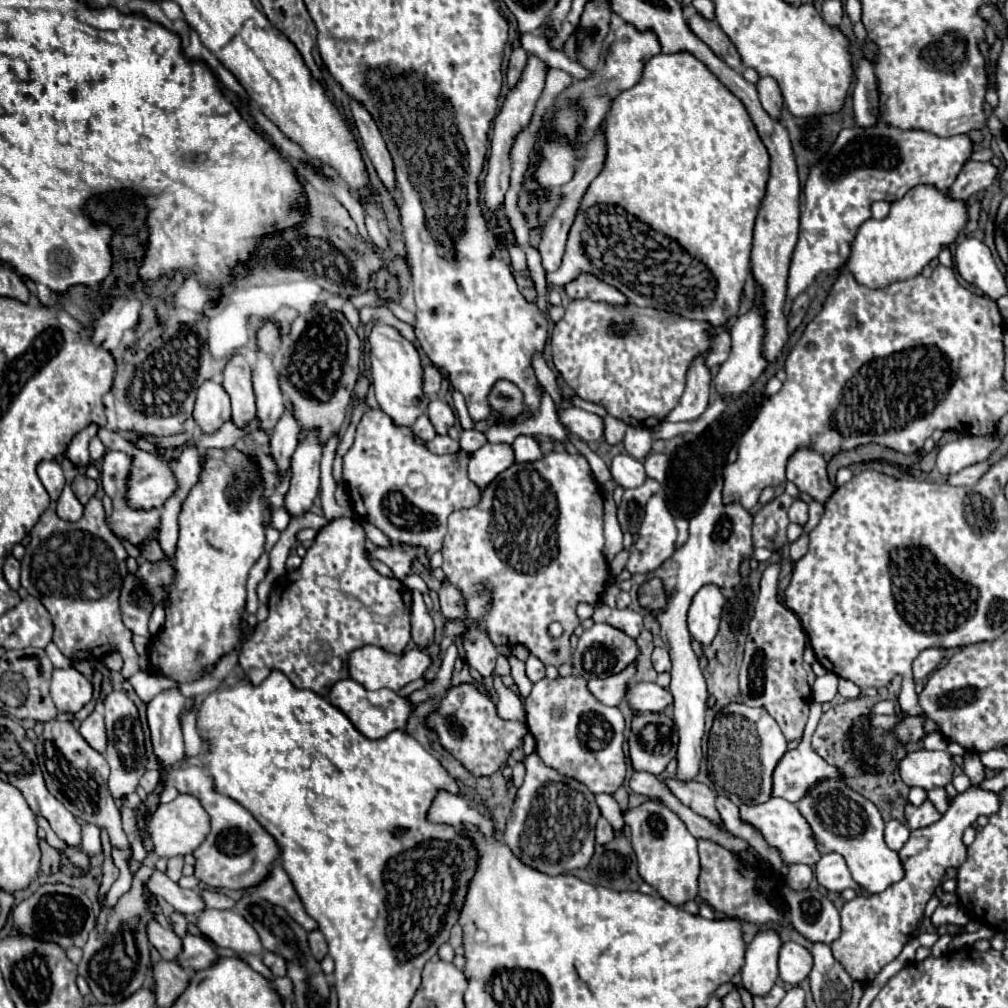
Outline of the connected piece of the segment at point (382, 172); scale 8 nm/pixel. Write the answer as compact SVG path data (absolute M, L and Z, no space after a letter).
M351 99L351 113L359 131L359 137L363 141L363 147L371 159L371 163L377 169L379 179L385 183L385 187L395 195L395 175L393 175L393 163L391 163L391 155L385 147L385 141L379 133L379 127L375 125L371 113L365 109L365 105L361 105L359 101Z

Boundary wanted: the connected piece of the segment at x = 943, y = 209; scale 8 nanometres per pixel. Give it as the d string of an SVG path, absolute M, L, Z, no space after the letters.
M919 185L903 199L891 203L891 213L885 219L869 219L859 227L857 239L853 239L851 245L851 255L845 261L845 271L851 273L859 285L869 289L881 289L911 279L919 275L943 247L957 239L965 221L967 205L963 201L953 201L931 185Z

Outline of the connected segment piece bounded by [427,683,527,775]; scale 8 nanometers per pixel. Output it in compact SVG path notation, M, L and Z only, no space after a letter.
M469 683L449 689L439 709L429 715L427 723L437 731L441 745L451 751L475 775L495 773L527 733L525 725L499 719L489 693L481 693L475 685Z

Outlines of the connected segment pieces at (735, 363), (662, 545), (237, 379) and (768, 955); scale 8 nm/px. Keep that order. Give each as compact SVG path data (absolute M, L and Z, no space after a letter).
M757 301L753 305L753 309L749 309L745 315L739 315L737 321L731 327L731 339L733 339L733 347L731 347L731 355L729 359L719 367L713 383L717 387L717 391L721 395L731 395L731 397L739 397L741 393L745 393L751 383L763 373L763 369L767 367L767 359L763 355L763 339L765 339L765 307L761 301Z
M653 495L647 503L645 517L639 527L639 537L631 547L627 571L635 575L657 569L657 565L663 565L663 561L667 561L673 555L675 541L675 518L667 511L664 496Z
M233 355L223 369L223 387L231 397L231 419L235 425L245 425L255 417L255 393L251 383L251 365L243 355Z
M759 931L747 947L745 965L741 967L741 987L747 989L751 995L765 997L775 985L775 979L779 977L779 949L781 941L775 931Z

